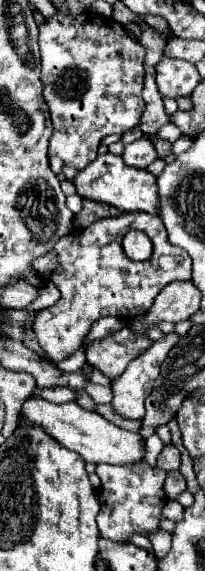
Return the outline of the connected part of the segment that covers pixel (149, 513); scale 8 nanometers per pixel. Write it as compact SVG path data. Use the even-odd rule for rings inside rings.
M143 460L126 465L99 464L96 467L96 473L101 479L101 491L99 491L101 511L97 515L101 537L127 543L127 537L131 533L147 535L159 529L161 507L165 503L163 481L167 477L163 469L152 467Z

